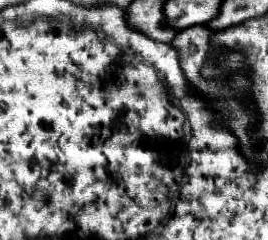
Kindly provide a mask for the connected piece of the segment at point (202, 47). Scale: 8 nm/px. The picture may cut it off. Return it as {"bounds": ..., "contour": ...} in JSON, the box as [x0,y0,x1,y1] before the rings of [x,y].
{"bounds":[171,26,213,82],"contour":[[[191,26],[189,30],[181,30],[181,32],[175,34],[175,38],[173,38],[171,44],[173,44],[173,48],[179,52],[181,70],[183,70],[183,74],[185,74],[187,82],[201,78],[203,62],[205,62],[205,58],[209,56],[209,50],[211,50],[211,42],[209,42],[211,36],[213,36],[213,32],[211,32],[207,26]]]}

